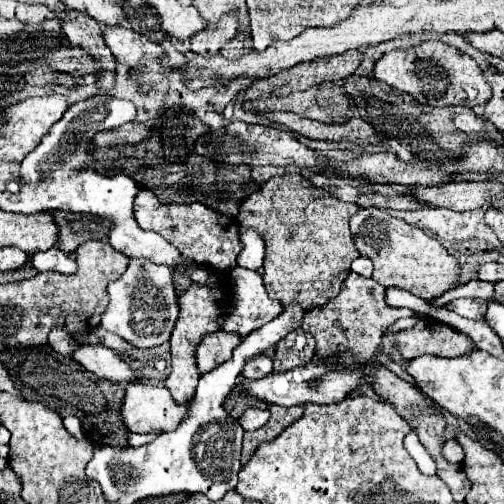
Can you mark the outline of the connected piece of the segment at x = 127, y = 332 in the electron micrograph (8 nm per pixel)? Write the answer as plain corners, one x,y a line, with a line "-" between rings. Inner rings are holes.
131,259
119,281
109,283
109,307
101,315
101,327
119,335
137,349
159,347
169,341
179,317
179,303
171,281
171,269
153,265
147,259

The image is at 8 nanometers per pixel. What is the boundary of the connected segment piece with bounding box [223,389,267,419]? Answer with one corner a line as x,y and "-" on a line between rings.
233,389
233,391
231,391
231,395
229,395
229,397
227,397
227,401
223,403
223,407
227,409
227,413
229,413
233,419
239,419
247,407
267,409
267,405
265,405
263,401
255,401
255,399
251,399
251,397
247,397
247,395
243,397
243,395
239,395
239,391
237,391
237,389

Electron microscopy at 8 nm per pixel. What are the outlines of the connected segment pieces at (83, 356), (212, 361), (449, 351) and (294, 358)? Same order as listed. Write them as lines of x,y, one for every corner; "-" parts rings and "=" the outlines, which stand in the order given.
81,345
73,353
73,359
99,379
113,383
135,383
141,379
141,373
135,371
119,353
103,345
=
211,333
203,339
203,343
197,347
197,367
201,373
207,373
215,369
217,365
231,359
231,351
243,341
239,333
=
423,317
411,329
399,331
397,347
403,359
413,359
425,353
439,357
459,357
477,349
465,333
431,317
=
295,329
283,337
275,347
273,373
285,373
293,367
307,365
315,357
315,339
301,329

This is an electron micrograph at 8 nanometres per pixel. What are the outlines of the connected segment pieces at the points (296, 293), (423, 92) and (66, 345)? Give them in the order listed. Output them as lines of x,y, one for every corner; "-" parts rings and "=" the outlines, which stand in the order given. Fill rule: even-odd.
287,171
285,175
271,177
265,185
253,191
239,207
237,219
245,225
255,229
265,241
265,285
271,299
277,299
281,305
301,305
303,309
313,309
329,299
337,297
341,285
351,273
351,263
359,257
359,251
353,245
353,237
349,231
349,219
359,211
355,203
341,203
325,189
313,187
305,181
297,171
=
439,41
421,43
411,49
391,51
375,63
375,79
395,87
397,91
409,93
421,105
431,107
475,107
491,99
491,87
485,81
481,69
469,55
461,55
455,47
449,47
=
54,327
48,334
49,345
57,353
71,357
71,353
75,351
75,347
79,347
73,337
69,337
61,328

